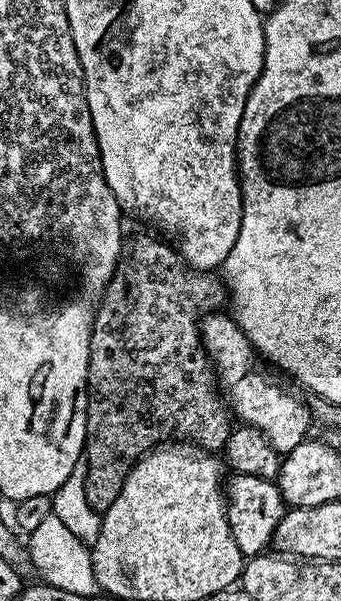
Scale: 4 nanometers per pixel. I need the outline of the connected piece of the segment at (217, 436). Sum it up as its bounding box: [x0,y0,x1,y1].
[85,235,233,513]

